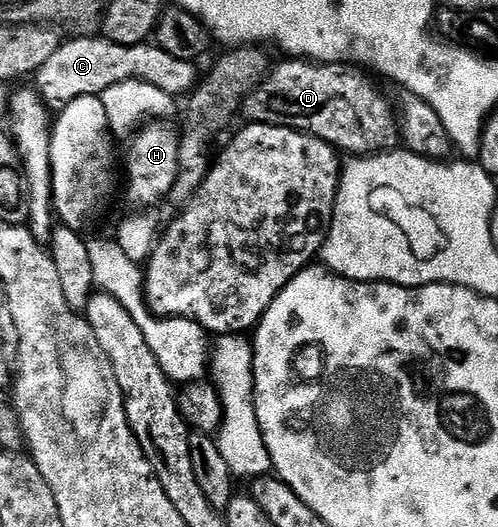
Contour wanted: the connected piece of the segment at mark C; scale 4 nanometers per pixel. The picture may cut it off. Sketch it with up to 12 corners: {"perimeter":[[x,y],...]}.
{"perimeter":[[73,37],[35,74],[53,111],[124,81],[185,95],[194,62]]}

